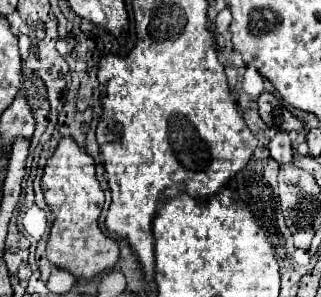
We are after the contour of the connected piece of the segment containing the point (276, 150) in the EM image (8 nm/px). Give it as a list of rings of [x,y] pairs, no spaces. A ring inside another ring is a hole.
[[[284,131],[276,133],[276,137],[268,143],[270,155],[276,163],[290,163],[292,161],[292,137]]]

